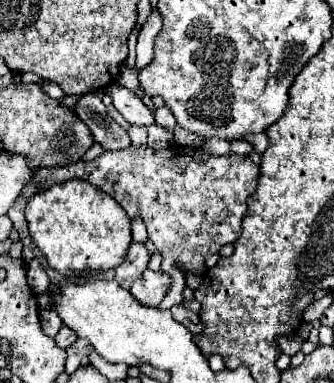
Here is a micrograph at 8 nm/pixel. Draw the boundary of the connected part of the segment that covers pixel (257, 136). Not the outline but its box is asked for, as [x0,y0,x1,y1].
[243,133,267,155]

